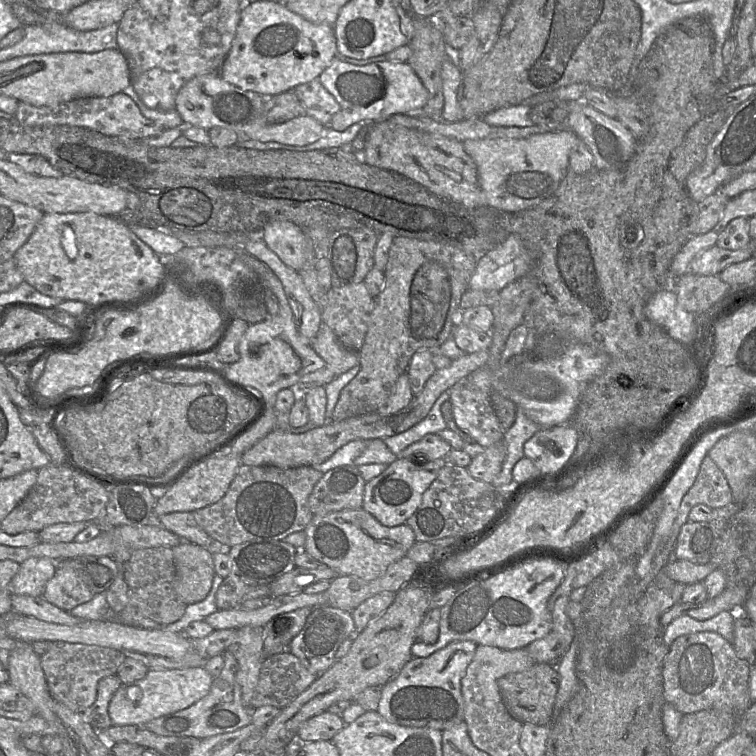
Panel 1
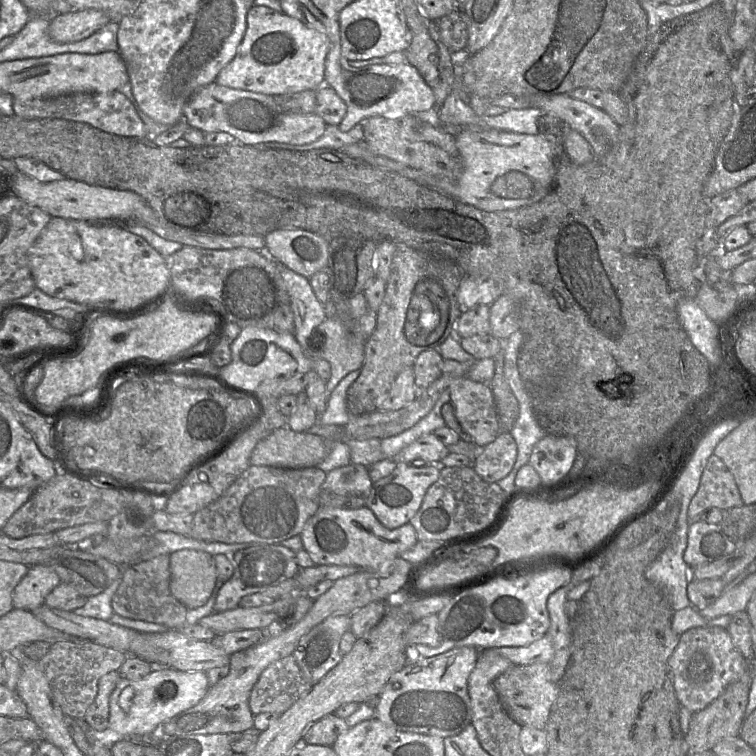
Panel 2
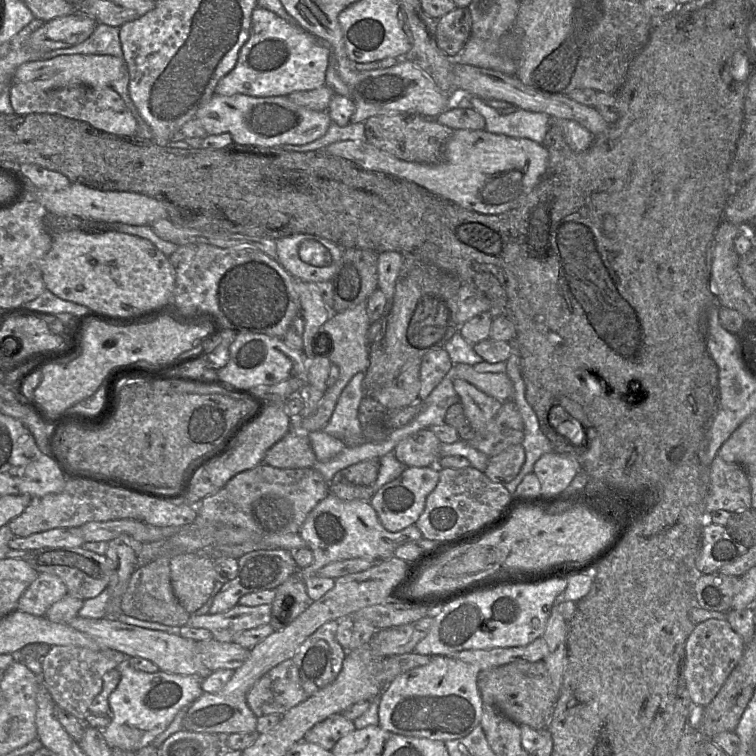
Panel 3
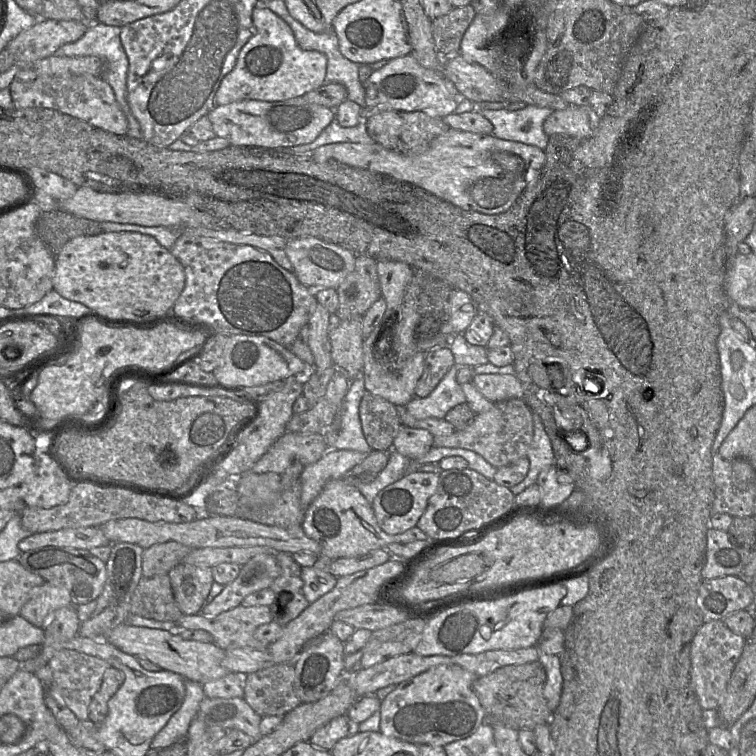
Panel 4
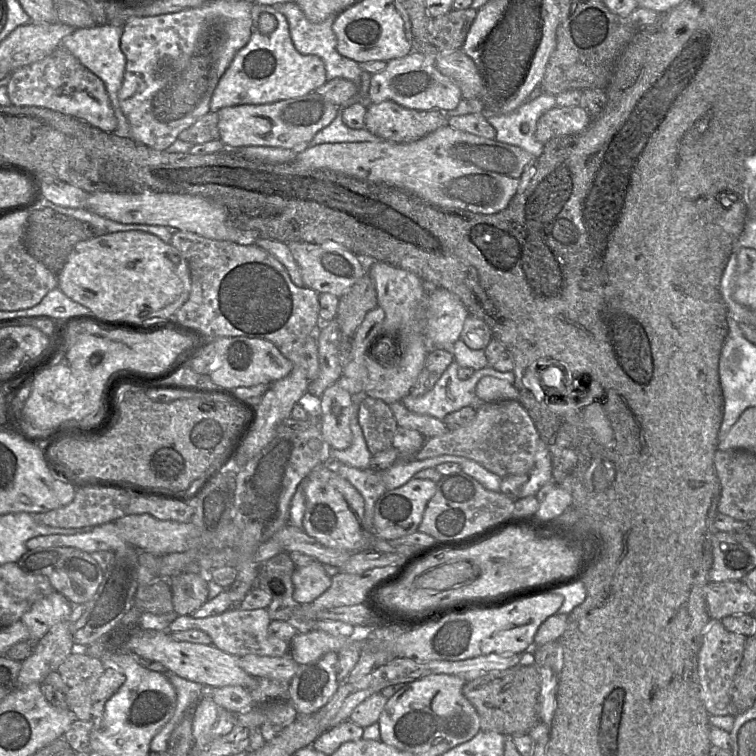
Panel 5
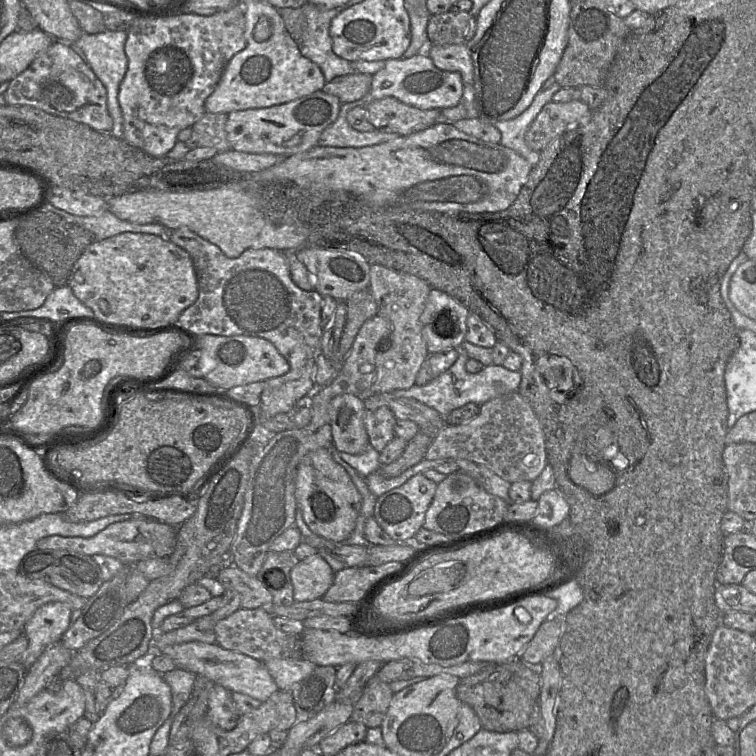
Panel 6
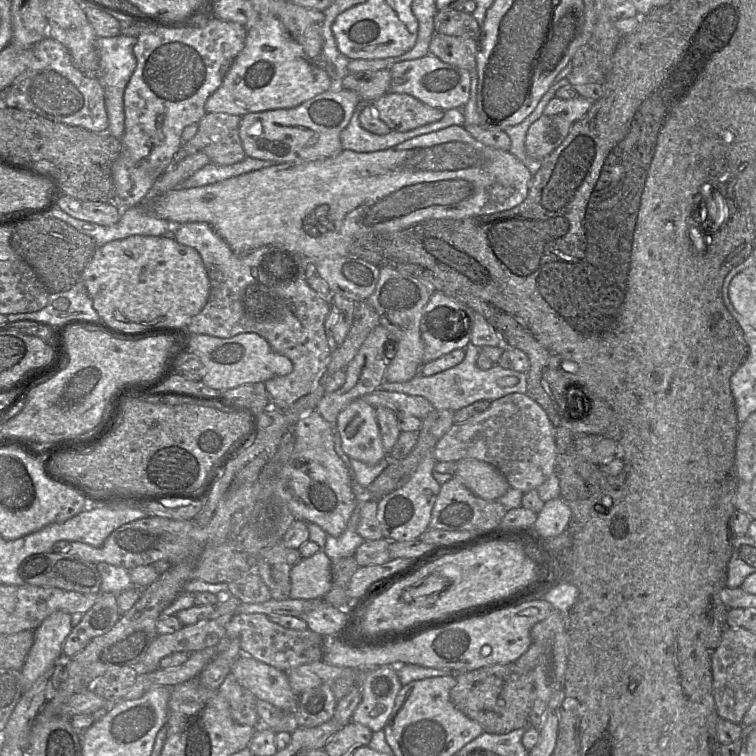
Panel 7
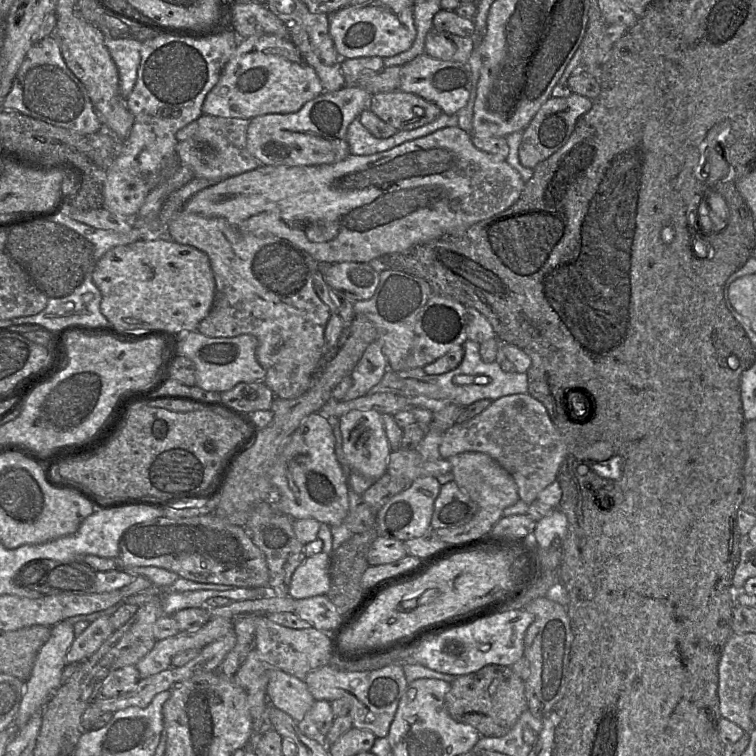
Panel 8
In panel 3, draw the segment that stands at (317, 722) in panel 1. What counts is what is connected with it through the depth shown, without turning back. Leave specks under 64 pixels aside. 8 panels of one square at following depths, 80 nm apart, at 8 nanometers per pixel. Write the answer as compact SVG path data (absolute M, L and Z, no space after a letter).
M333 714L310 728L305 733L303 741L332 750L339 739L355 729L353 721L342 714Z

